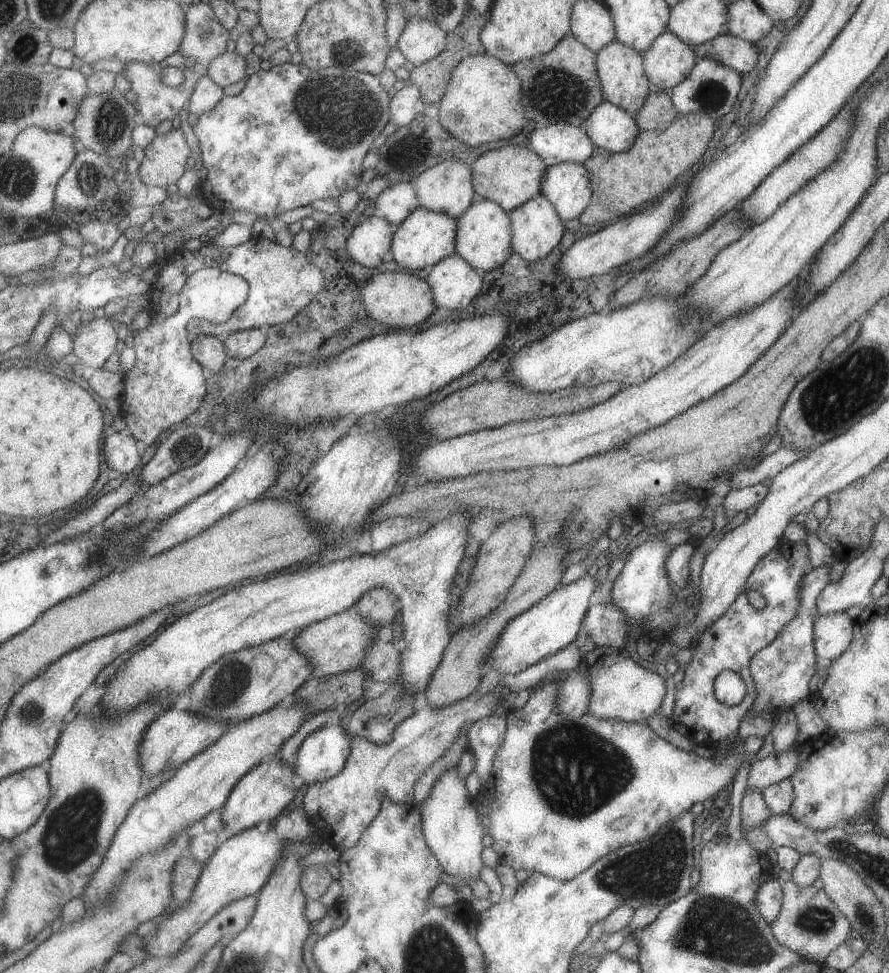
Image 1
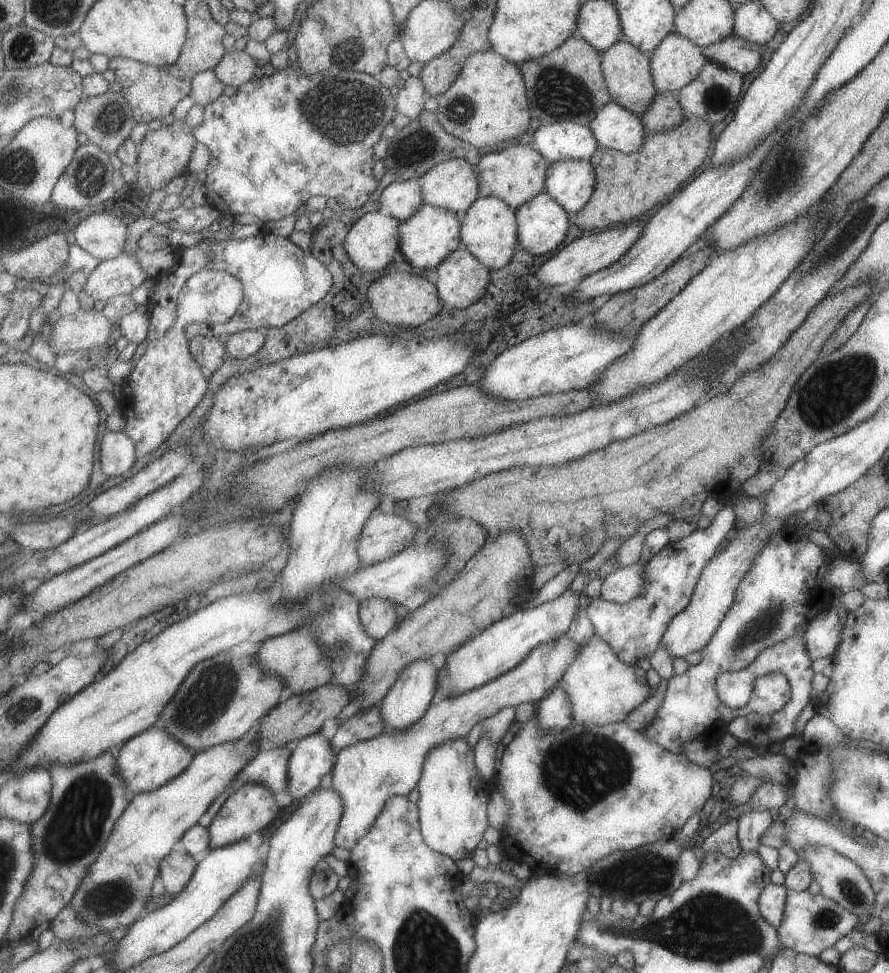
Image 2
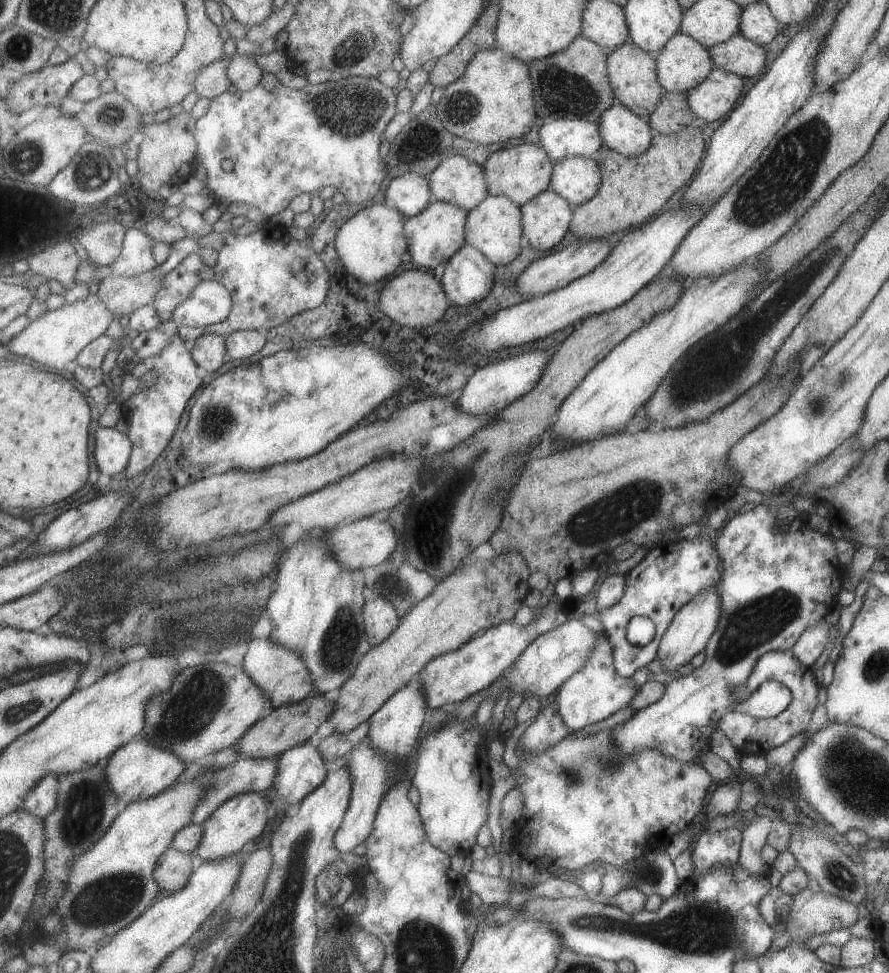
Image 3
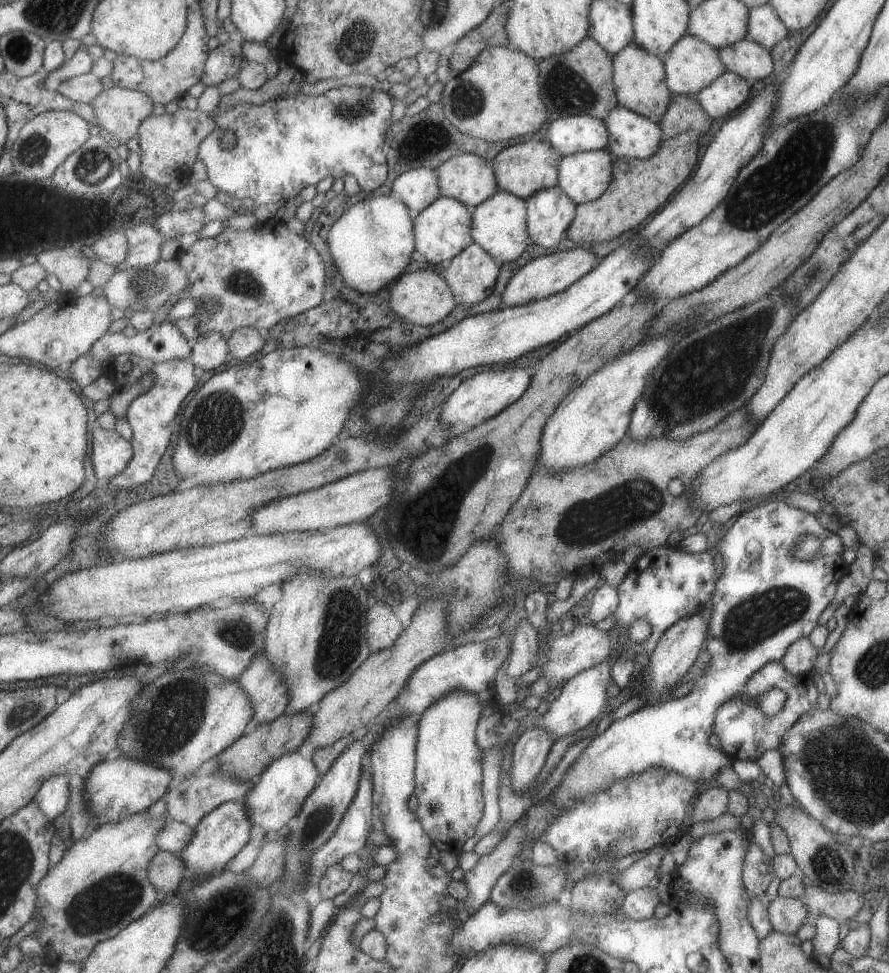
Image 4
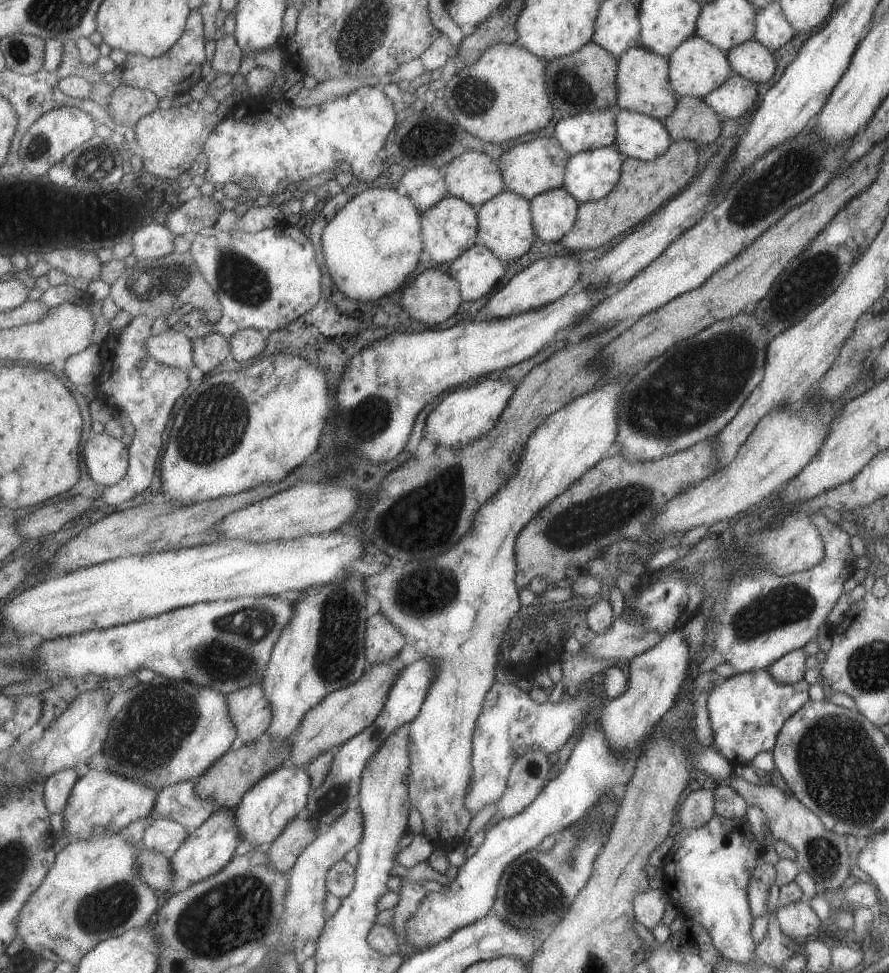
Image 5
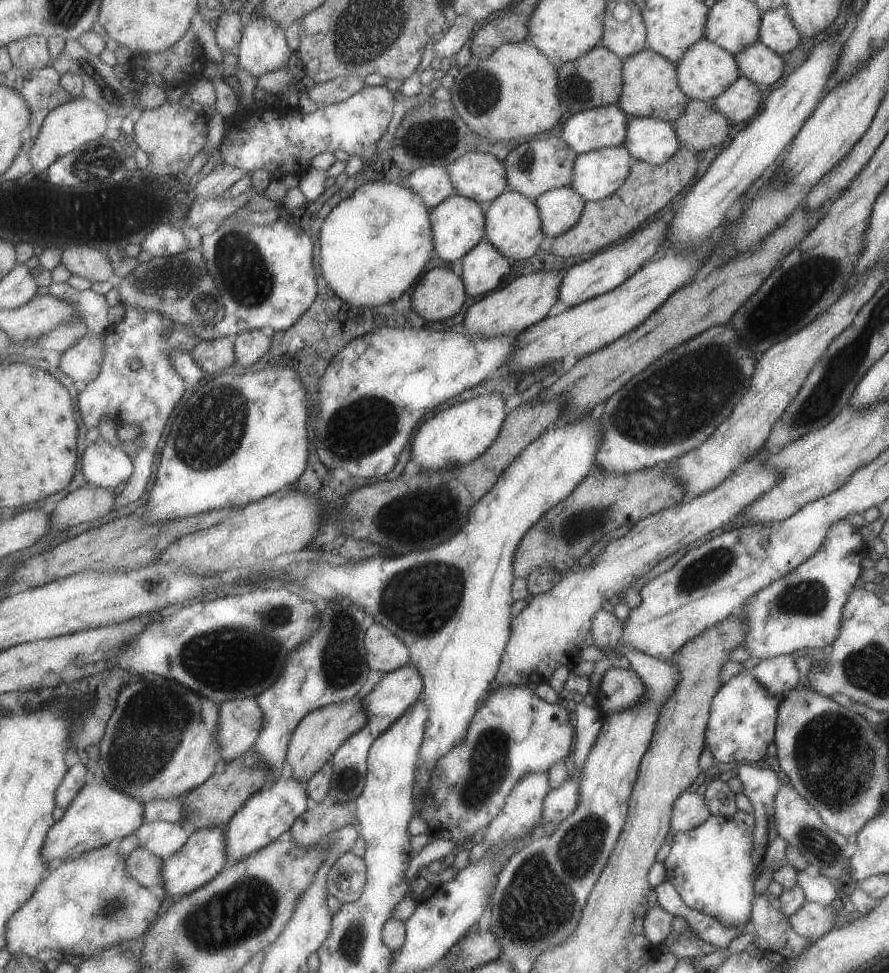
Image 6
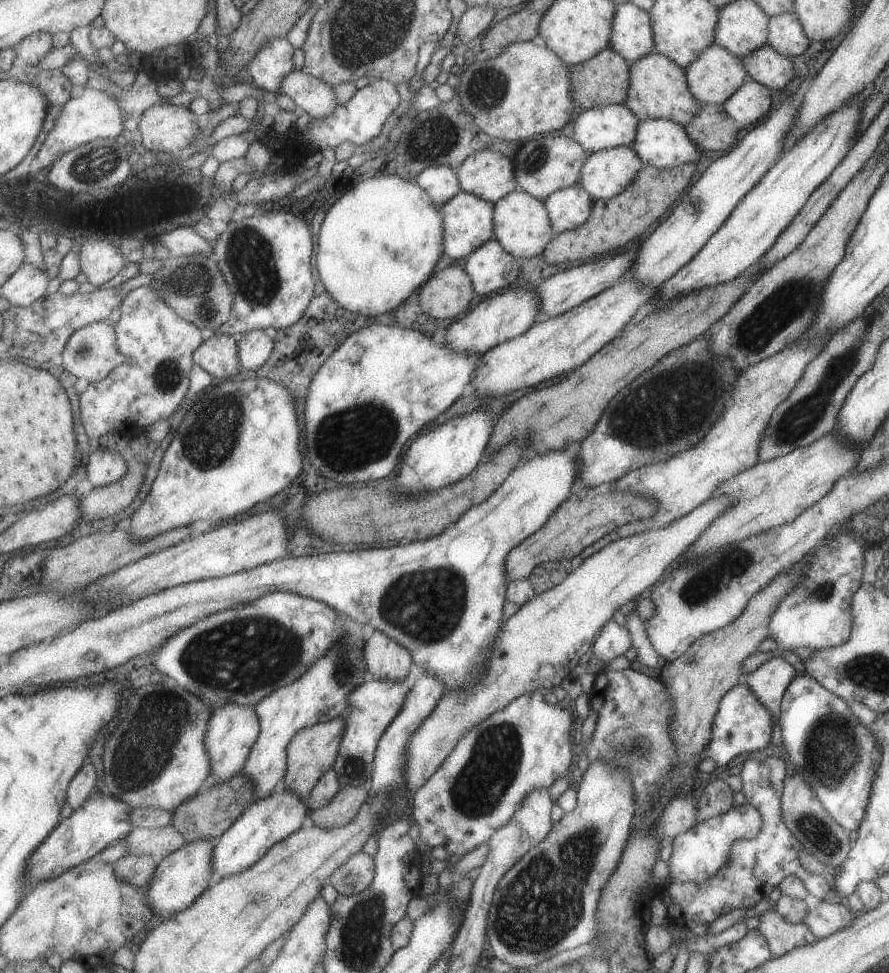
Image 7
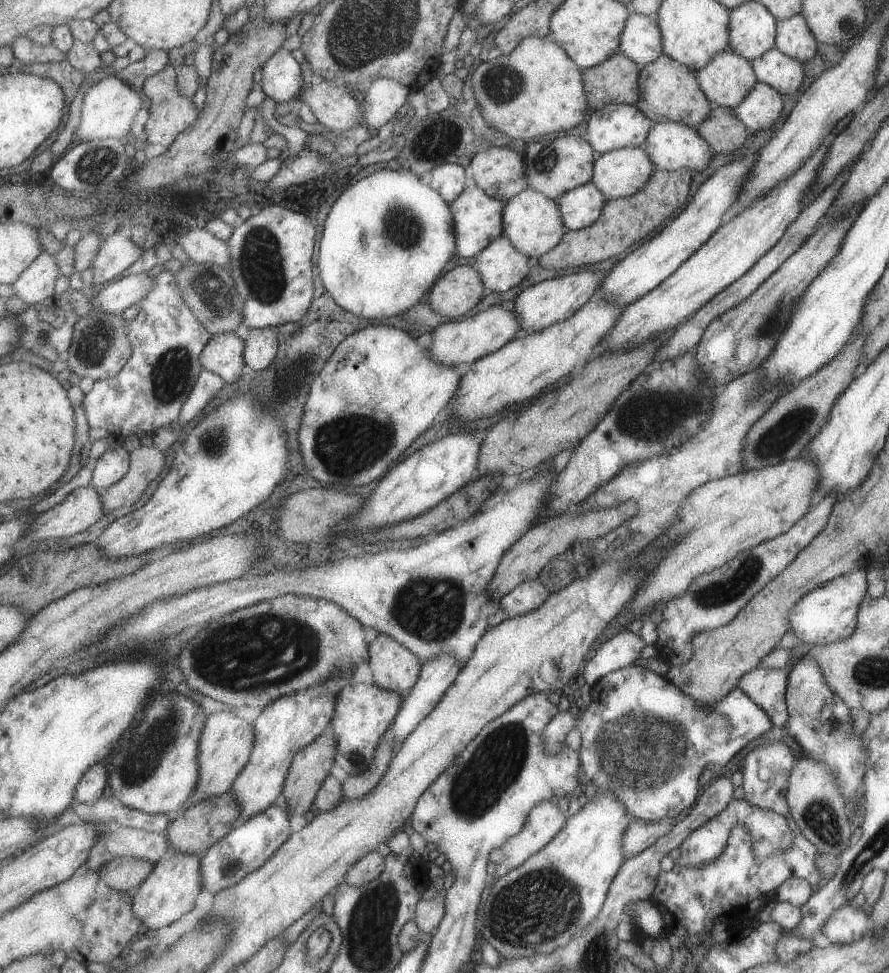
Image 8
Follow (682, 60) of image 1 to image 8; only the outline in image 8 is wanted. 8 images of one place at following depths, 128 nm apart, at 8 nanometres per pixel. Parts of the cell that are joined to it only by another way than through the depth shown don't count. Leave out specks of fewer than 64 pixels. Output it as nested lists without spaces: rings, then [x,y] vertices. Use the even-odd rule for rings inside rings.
[[[731,50],[721,51],[700,69],[696,70],[696,79],[702,93],[710,103],[732,109],[758,83],[750,61]]]

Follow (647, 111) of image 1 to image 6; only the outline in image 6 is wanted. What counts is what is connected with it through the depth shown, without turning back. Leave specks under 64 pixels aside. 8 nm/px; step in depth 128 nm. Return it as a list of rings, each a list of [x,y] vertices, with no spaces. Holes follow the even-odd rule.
[[[688,99],[685,110],[672,124],[681,146],[707,150],[727,142],[730,124],[711,101]]]

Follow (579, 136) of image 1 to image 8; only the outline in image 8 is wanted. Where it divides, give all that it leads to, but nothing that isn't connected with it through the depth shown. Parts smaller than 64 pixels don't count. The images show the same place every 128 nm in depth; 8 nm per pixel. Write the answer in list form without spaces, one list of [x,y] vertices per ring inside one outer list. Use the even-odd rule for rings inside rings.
[[[605,105],[589,115],[584,137],[602,155],[613,149],[640,147],[654,124],[636,105]]]

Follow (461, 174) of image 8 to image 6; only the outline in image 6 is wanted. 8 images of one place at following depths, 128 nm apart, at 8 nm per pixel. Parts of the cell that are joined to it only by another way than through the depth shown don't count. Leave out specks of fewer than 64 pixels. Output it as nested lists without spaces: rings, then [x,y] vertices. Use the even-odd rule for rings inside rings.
[[[429,166],[415,170],[408,175],[404,183],[411,190],[415,190],[424,199],[425,206],[431,210],[457,194],[456,186],[445,166]]]

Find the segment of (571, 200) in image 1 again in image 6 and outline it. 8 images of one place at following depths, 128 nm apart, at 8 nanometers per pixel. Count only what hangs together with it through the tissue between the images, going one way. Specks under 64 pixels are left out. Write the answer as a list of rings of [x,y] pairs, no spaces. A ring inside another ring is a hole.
[[[624,144],[581,153],[571,185],[586,202],[608,197],[624,184],[633,161]]]

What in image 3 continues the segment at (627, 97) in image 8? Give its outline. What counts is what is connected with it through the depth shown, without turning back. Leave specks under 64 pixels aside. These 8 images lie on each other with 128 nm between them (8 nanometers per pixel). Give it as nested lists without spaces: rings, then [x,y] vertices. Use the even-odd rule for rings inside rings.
[[[584,34],[580,37],[577,37],[573,44],[566,48],[560,53],[552,54],[551,56],[532,61],[529,63],[530,73],[532,74],[532,81],[534,84],[534,95],[537,103],[537,110],[541,116],[545,118],[551,118],[551,120],[561,119],[585,119],[587,122],[598,121],[601,116],[603,116],[604,110],[607,110],[615,102],[615,92],[612,90],[612,85],[608,81],[608,71],[607,71],[607,52],[604,48],[600,47],[597,43],[594,43],[592,40],[589,40]]]

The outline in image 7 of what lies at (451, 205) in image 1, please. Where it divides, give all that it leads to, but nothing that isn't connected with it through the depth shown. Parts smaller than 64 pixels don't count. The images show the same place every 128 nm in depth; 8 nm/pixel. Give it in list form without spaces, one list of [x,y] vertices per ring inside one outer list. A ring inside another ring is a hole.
[[[493,149],[473,153],[470,157],[467,157],[467,160],[459,167],[457,172],[463,191],[475,193],[489,202],[499,202],[509,193],[519,190],[515,160]]]

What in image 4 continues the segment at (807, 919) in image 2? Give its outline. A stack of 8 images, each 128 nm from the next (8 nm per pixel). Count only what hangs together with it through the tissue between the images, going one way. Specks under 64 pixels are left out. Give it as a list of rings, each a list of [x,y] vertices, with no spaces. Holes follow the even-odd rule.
[[[811,884],[805,886],[804,897],[808,910],[809,922],[815,917],[825,915],[841,926],[853,918],[861,907],[866,906],[866,897],[847,889],[845,892],[828,893]]]

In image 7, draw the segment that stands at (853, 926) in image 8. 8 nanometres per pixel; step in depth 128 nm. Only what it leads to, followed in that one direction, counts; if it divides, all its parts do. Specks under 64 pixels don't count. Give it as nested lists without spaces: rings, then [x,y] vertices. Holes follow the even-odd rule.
[[[822,900],[803,917],[802,922],[818,939],[822,939],[839,929],[850,927],[855,919],[844,901]]]

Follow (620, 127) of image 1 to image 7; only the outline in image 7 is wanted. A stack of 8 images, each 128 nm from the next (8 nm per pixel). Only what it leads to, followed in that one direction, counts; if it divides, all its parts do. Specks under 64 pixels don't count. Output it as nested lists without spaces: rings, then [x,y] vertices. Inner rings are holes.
[[[645,119],[639,122],[636,128],[636,140],[631,147],[639,155],[644,164],[662,169],[679,166],[680,164],[696,164],[701,156],[701,150],[688,137],[682,125],[667,119]]]

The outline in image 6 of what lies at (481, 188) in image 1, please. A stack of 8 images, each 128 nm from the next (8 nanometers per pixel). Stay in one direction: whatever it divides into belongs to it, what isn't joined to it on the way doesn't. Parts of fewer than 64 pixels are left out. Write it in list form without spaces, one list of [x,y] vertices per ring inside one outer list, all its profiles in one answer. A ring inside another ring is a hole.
[[[558,132],[553,137],[537,136],[530,138],[527,142],[516,146],[507,157],[505,164],[508,170],[509,189],[519,191],[536,201],[542,194],[550,190],[569,186],[574,181],[574,170],[578,156],[578,152],[568,142],[565,142],[565,139]]]

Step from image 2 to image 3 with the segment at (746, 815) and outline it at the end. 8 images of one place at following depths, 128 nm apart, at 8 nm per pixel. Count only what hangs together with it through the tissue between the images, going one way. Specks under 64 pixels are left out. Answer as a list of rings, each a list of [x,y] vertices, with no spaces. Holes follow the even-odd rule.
[[[758,814],[741,831],[738,864],[745,869],[752,877],[768,876],[770,868],[763,862],[760,852],[763,844],[766,843],[766,836],[770,831],[772,818]]]

